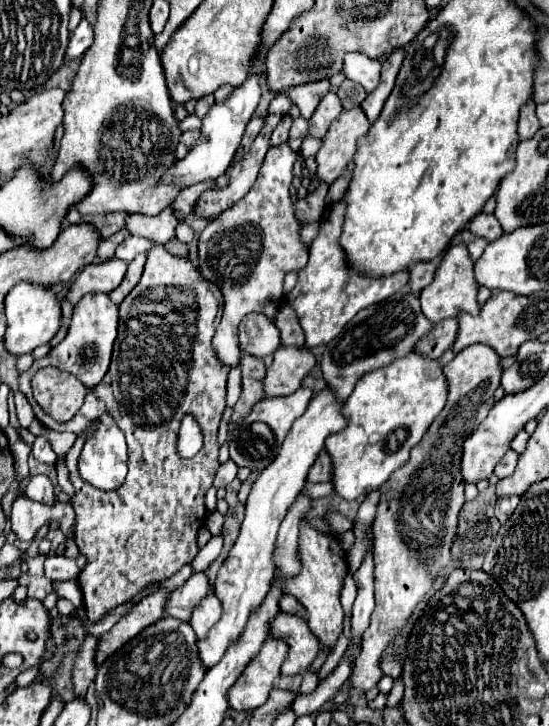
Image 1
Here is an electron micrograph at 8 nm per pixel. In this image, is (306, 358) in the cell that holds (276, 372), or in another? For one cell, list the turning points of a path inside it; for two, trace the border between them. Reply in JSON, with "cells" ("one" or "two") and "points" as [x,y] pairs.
{"cells":"one","points":[[289,361]]}

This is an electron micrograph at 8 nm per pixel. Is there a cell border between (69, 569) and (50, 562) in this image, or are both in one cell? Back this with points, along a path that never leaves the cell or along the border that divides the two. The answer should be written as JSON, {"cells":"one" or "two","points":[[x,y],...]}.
{"cells":"one","points":[[60,562]]}

